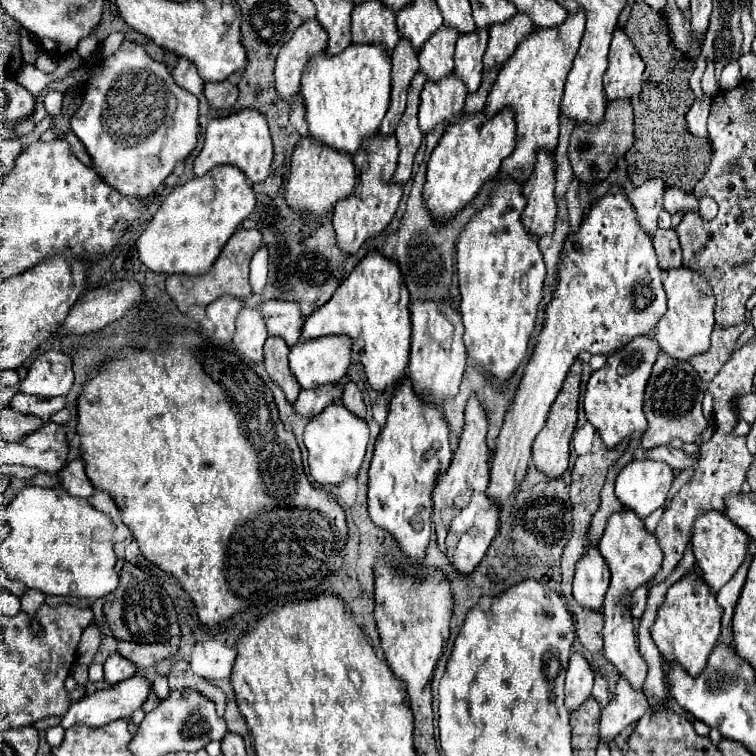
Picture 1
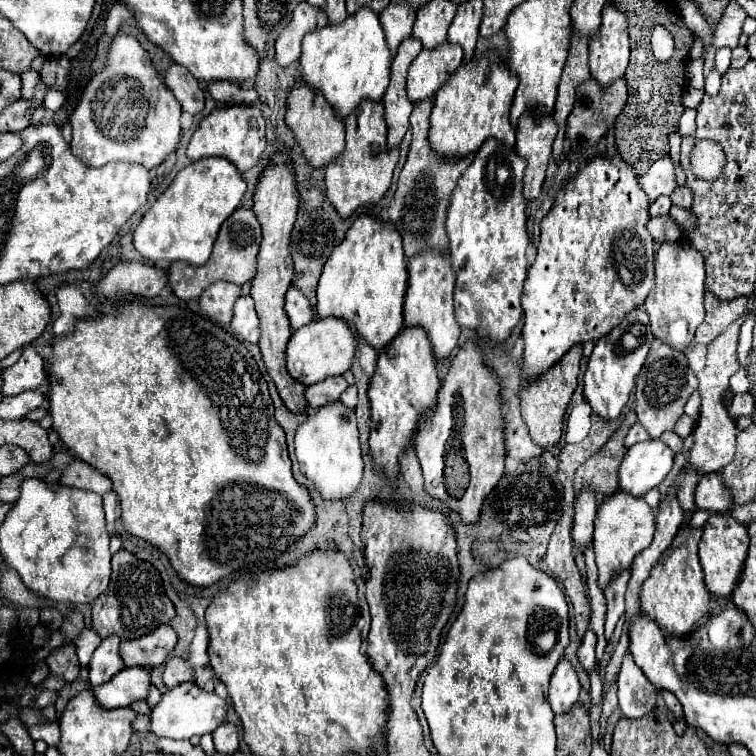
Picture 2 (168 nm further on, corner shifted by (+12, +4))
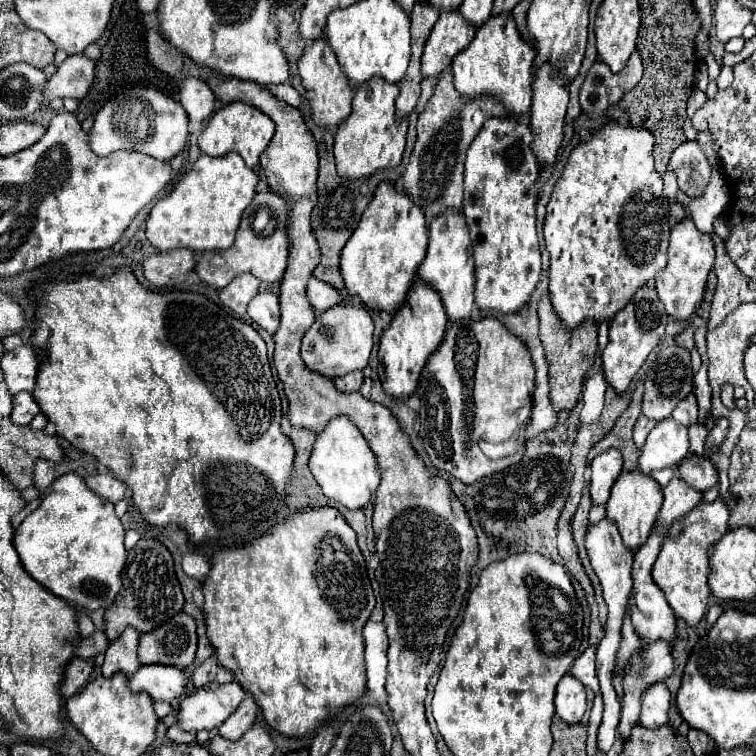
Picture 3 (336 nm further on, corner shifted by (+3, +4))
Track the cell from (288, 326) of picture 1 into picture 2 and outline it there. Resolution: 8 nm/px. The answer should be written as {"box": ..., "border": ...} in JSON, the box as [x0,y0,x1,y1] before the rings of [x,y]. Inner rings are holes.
{"box":[286,287,316,329],"border":[[[296,287],[288,289],[288,295],[286,295],[286,313],[290,317],[292,329],[300,329],[302,325],[306,325],[306,323],[316,319],[314,307],[306,299],[306,295],[300,289],[296,289]]]}

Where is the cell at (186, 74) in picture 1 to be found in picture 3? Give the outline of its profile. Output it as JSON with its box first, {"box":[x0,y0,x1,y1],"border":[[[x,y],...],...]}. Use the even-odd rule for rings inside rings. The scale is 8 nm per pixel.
{"box":[179,77,215,121],"border":[[[187,77],[179,83],[179,103],[191,121],[207,121],[215,109],[215,95],[203,79]]]}

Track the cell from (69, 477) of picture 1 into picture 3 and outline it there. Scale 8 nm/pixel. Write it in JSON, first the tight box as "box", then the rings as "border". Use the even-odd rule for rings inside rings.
{"box":[85,473,127,503],"border":[[[111,473],[89,475],[89,477],[85,477],[85,483],[87,483],[87,487],[89,487],[91,491],[95,491],[95,493],[99,493],[101,497],[109,499],[111,503],[117,503],[119,499],[123,499],[123,497],[125,497],[125,491],[127,491],[125,483],[119,481],[117,477],[113,477]]]}

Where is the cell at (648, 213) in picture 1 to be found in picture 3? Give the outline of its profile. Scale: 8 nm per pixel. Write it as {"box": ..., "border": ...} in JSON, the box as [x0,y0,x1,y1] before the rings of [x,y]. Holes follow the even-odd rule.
{"box":[667,141,711,197],"border":[[[687,141],[679,145],[671,153],[667,171],[673,171],[677,175],[679,189],[689,197],[701,197],[711,177],[711,167],[701,153],[697,141]]]}

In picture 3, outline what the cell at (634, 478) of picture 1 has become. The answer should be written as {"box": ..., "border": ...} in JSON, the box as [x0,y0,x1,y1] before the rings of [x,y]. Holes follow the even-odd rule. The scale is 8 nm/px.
{"box":[639,419,689,475],"border":[[[665,419],[655,425],[649,433],[647,443],[639,455],[639,471],[651,475],[653,471],[677,467],[683,457],[689,453],[689,437],[687,427],[675,423],[673,419]]]}

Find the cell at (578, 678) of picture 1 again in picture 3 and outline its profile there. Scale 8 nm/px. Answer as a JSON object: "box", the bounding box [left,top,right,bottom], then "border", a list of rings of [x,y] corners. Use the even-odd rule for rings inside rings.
{"box":[555,673,585,723],"border":[[[567,673],[559,685],[555,695],[555,713],[567,721],[567,723],[579,723],[585,713],[585,687],[579,679],[575,679],[571,673]]]}

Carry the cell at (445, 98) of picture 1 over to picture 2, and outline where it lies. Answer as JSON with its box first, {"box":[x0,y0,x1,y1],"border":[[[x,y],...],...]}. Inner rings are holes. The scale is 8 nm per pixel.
{"box":[408,41,462,103],"border":[[[448,41],[436,49],[422,49],[408,69],[408,97],[412,103],[434,97],[434,91],[458,69],[462,59],[462,47]]]}

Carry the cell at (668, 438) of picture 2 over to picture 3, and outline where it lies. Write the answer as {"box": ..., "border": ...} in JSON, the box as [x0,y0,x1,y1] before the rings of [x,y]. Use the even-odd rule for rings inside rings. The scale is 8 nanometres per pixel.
{"box":[689,423,707,455],"border":[[[697,423],[697,425],[691,425],[689,427],[689,453],[691,455],[703,455],[703,443],[705,443],[705,437],[707,437],[707,429],[705,425]]]}

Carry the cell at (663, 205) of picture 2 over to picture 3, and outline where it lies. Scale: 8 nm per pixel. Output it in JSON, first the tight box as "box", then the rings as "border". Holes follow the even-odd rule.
{"box":[663,173,679,201],"border":[[[665,173],[665,175],[663,175],[663,181],[665,181],[665,185],[663,185],[663,195],[665,195],[665,199],[667,199],[667,201],[675,201],[675,199],[677,199],[677,191],[679,191],[675,175],[673,175],[673,173]]]}

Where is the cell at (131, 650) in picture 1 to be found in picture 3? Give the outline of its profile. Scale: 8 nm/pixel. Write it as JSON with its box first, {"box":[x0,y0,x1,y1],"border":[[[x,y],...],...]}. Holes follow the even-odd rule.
{"box":[139,613,197,667],"border":[[[177,613],[169,623],[139,637],[139,663],[161,663],[173,667],[187,667],[193,663],[197,651],[195,621]]]}

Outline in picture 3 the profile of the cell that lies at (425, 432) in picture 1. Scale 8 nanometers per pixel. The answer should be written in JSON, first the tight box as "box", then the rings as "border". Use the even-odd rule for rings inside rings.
{"box":[379,279,449,399],"border":[[[419,279],[413,283],[407,301],[403,307],[393,315],[393,321],[389,329],[381,335],[381,347],[379,347],[379,379],[383,385],[383,391],[393,399],[407,399],[417,391],[417,383],[421,377],[421,371],[425,369],[425,363],[429,361],[429,355],[437,351],[437,347],[445,339],[449,319],[445,315],[445,309],[441,307],[439,295],[425,287]]]}

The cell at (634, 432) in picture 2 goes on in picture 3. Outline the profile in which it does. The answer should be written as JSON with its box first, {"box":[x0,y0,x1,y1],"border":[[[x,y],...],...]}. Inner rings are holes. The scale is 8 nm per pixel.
{"box":[633,415,655,449],"border":[[[641,415],[635,423],[635,431],[633,431],[633,439],[635,439],[635,445],[637,449],[641,449],[645,445],[645,439],[649,435],[649,431],[655,427],[655,423],[651,419],[647,419],[645,415]]]}

